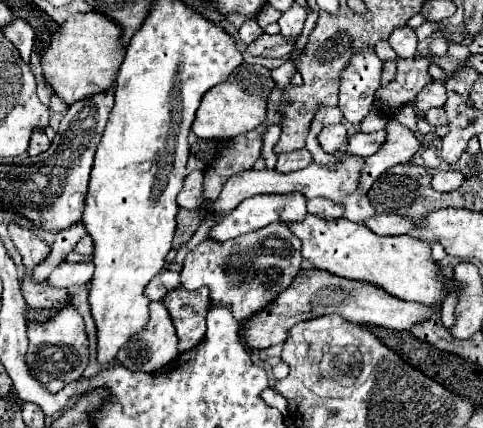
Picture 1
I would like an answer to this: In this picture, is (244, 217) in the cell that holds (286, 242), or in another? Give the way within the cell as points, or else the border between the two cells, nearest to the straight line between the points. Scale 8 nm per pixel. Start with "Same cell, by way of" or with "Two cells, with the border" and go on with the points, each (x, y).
Two cells, with the border (209, 239), (215, 243), (225, 242), (242, 234), (259, 230), (272, 222), (287, 223)

